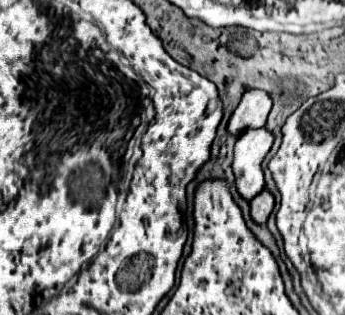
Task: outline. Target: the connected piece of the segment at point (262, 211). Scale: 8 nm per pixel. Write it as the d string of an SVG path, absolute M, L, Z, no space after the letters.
M265 188L261 190L253 200L251 200L251 218L259 224L265 224L267 222L267 216L271 214L273 210L273 204L275 204L275 198L273 194Z

